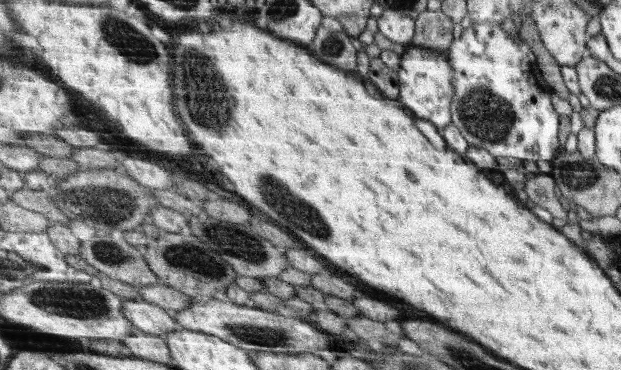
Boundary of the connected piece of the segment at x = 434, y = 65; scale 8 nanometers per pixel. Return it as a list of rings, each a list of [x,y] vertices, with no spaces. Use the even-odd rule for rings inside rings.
[[[415,45],[406,47],[402,55],[400,78],[400,101],[406,108],[411,108],[419,119],[432,123],[439,131],[452,124],[453,100],[455,86],[453,86],[454,66],[450,61],[448,51],[425,48]]]

